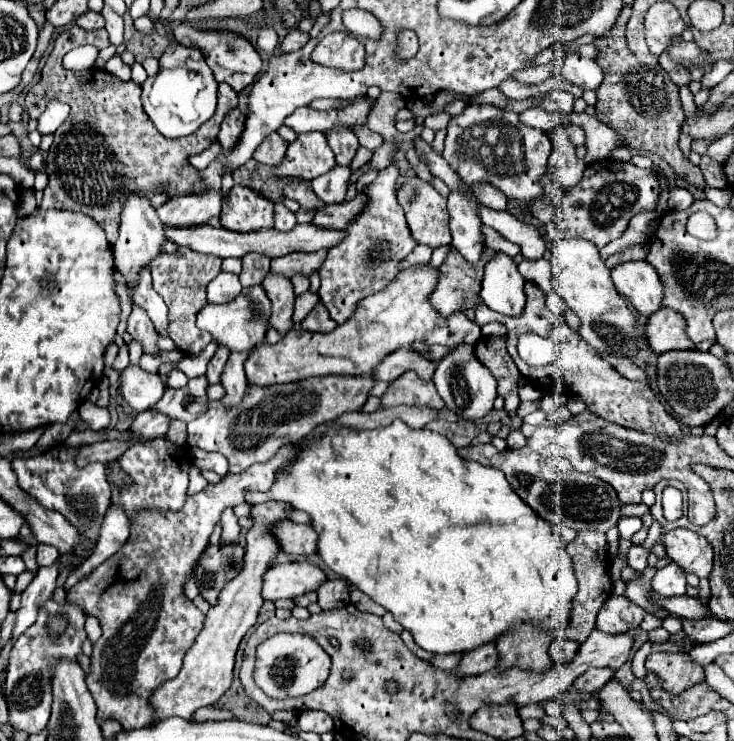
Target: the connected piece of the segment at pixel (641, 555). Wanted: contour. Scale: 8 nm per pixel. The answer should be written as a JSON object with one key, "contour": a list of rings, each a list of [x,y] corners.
{"contour":[[[632,545],[628,551],[628,565],[636,571],[644,571],[648,567],[648,555],[650,555],[650,549],[642,545]]]}

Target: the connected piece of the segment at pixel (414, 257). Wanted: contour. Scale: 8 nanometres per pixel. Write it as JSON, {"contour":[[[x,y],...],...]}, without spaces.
{"contour":[[[418,245],[408,257],[406,257],[406,261],[402,263],[402,267],[404,269],[408,269],[410,265],[416,265],[416,263],[426,263],[426,261],[430,261],[430,257],[432,257],[432,247],[430,245]]]}

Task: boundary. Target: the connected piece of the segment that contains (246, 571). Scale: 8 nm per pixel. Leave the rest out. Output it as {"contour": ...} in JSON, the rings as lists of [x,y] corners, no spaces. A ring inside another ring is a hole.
{"contour":[[[268,501],[268,503],[260,503],[252,509],[254,527],[246,533],[248,545],[246,545],[244,567],[238,573],[238,577],[234,577],[222,589],[218,603],[206,613],[204,629],[200,631],[194,645],[186,653],[184,665],[182,665],[178,677],[160,685],[160,689],[156,689],[152,693],[152,705],[156,705],[156,715],[154,715],[156,721],[164,719],[164,717],[174,717],[174,715],[184,717],[184,719],[192,719],[196,709],[216,703],[228,691],[228,687],[232,683],[234,655],[236,655],[236,649],[240,645],[240,639],[256,623],[258,611],[264,603],[264,599],[260,595],[262,575],[270,567],[270,561],[274,559],[274,555],[280,551],[278,543],[270,535],[266,535],[266,525],[284,519],[288,507],[290,505],[282,503],[282,501]]]}

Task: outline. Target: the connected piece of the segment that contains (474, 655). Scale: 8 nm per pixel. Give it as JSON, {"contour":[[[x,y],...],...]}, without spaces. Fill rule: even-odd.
{"contour":[[[496,643],[480,645],[480,649],[474,649],[472,653],[466,653],[456,667],[458,675],[480,675],[484,671],[490,671],[496,667]]]}

